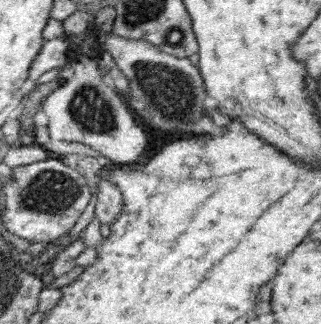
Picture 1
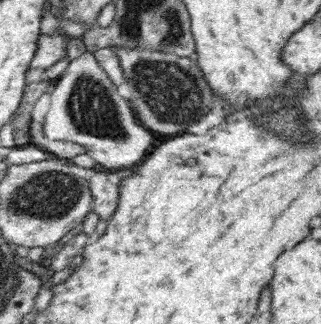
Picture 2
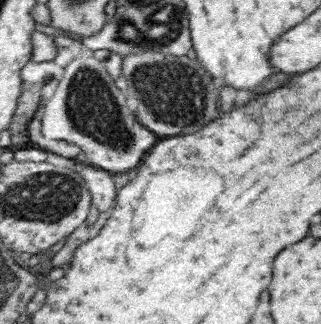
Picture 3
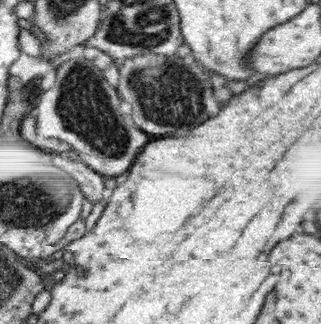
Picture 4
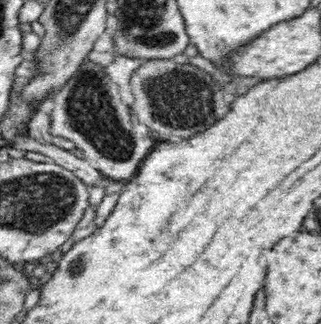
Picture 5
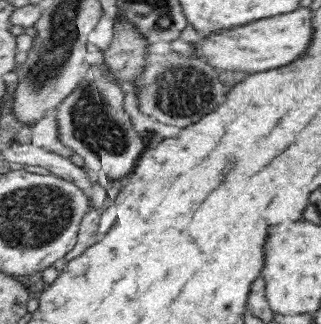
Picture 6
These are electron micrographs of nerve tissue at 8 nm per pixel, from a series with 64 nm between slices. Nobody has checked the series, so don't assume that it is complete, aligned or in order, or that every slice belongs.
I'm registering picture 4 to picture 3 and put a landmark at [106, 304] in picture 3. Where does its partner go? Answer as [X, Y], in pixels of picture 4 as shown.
[113, 305]

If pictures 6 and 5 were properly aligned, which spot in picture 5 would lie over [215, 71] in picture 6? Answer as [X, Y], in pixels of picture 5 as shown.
[217, 82]

